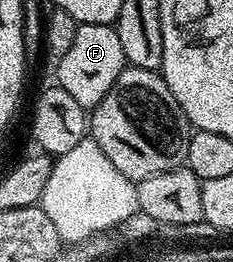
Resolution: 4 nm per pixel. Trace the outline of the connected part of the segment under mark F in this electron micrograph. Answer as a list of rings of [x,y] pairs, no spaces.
[[[81,24],[72,40],[72,48],[68,48],[68,52],[57,59],[56,82],[64,88],[64,92],[68,92],[68,96],[72,96],[72,100],[76,100],[76,104],[90,112],[100,104],[100,100],[104,100],[104,96],[108,96],[108,88],[116,84],[116,76],[120,76],[127,65],[120,36],[113,25]]]

